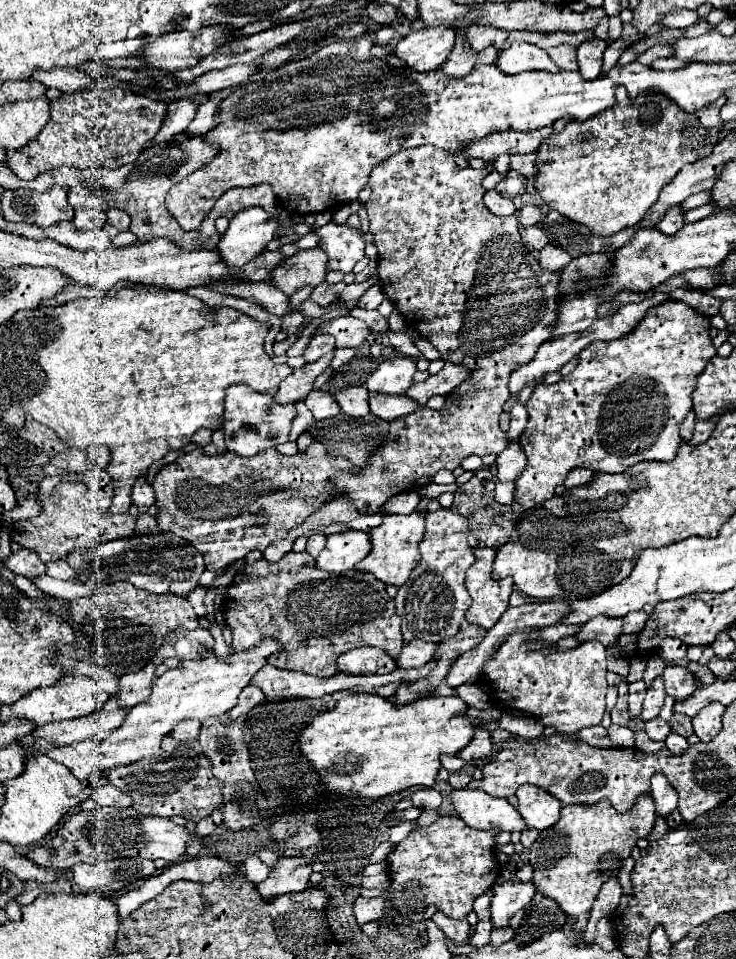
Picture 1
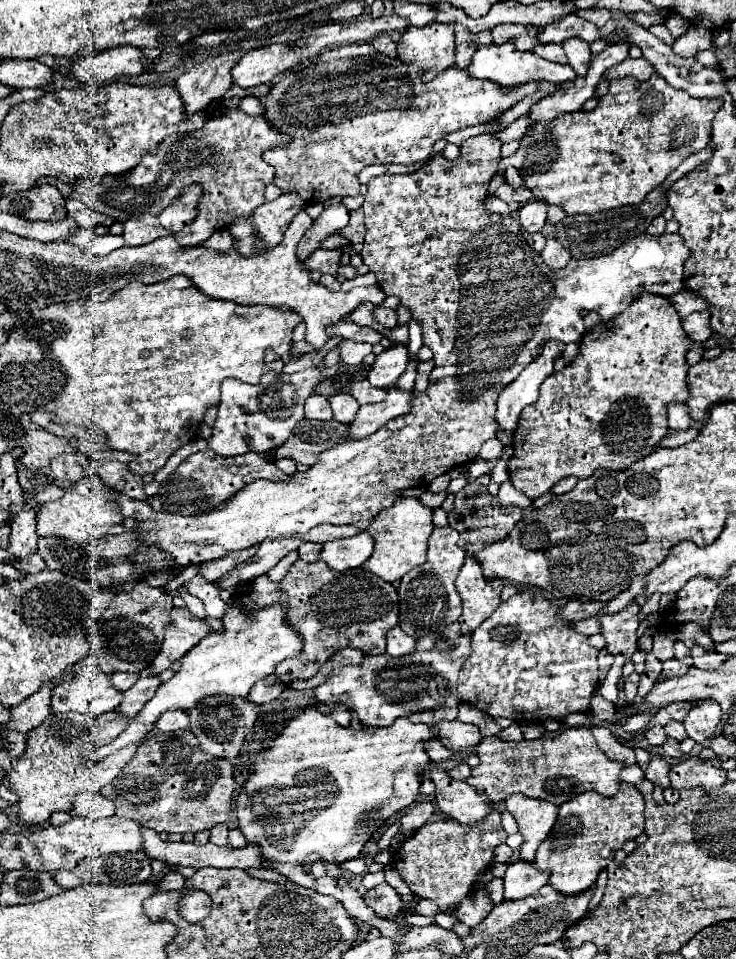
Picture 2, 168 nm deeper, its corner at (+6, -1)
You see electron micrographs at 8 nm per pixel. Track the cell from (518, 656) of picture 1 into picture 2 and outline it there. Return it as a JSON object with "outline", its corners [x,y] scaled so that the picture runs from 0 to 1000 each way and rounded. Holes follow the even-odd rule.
{"outline":[[[705,617],[667,640],[640,665],[640,684],[632,688],[624,701],[621,726],[626,732],[648,736],[667,749],[697,749],[740,753],[757,751],[768,755],[770,745],[798,742],[803,738],[803,726],[814,711],[811,682],[814,678],[800,674],[795,661],[784,661],[773,655],[776,649],[765,649],[754,642],[760,632],[749,630],[730,617]]]}

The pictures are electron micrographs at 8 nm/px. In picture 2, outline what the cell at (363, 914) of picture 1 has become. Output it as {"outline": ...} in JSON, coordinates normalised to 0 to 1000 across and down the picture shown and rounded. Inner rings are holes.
{"outline":[[[526,920],[499,928],[493,938],[518,957],[537,957],[542,953],[542,947],[545,947],[545,936]]]}

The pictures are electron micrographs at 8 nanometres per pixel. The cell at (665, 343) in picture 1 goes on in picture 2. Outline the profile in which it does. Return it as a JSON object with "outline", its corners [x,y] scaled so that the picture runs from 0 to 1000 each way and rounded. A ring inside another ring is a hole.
{"outline":[[[874,304],[852,325],[836,334],[811,338],[792,348],[784,373],[762,388],[751,390],[735,400],[732,417],[711,425],[705,444],[697,450],[697,475],[692,480],[692,496],[702,511],[730,521],[743,515],[760,501],[770,496],[800,498],[808,490],[849,490],[868,478],[882,475],[909,450],[906,423],[931,419],[939,413],[933,400],[933,367],[942,355],[925,340],[925,332],[904,309],[885,309]]]}

